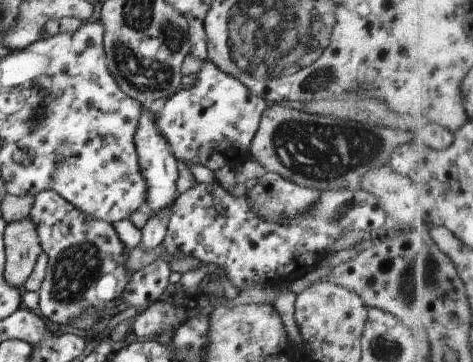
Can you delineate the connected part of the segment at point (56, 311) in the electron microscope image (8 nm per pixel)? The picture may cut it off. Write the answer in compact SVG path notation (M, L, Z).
M51 189L34 195L29 216L34 222L42 252L48 258L44 279L38 290L41 316L53 324L70 324L79 313L90 311L98 316L98 323L88 330L92 333L91 340L94 339L107 328L113 315L128 307L121 300L133 274L126 267L128 248L120 243L108 222L87 216Z

